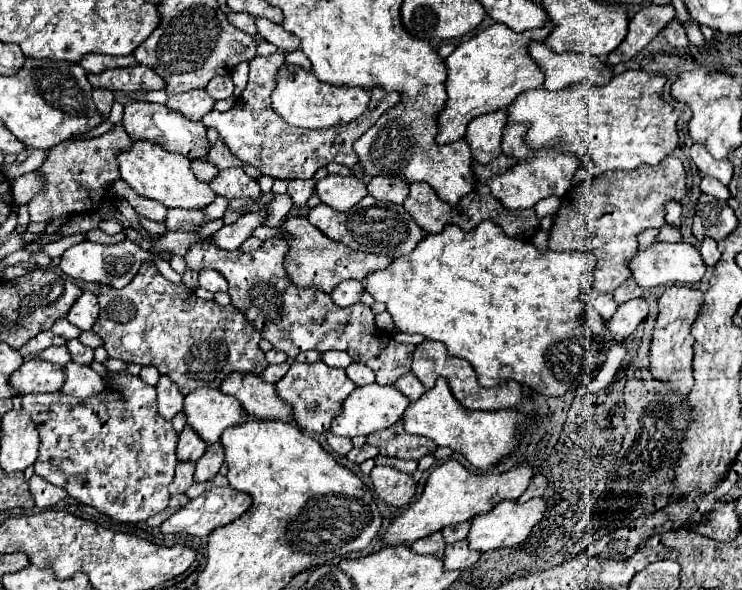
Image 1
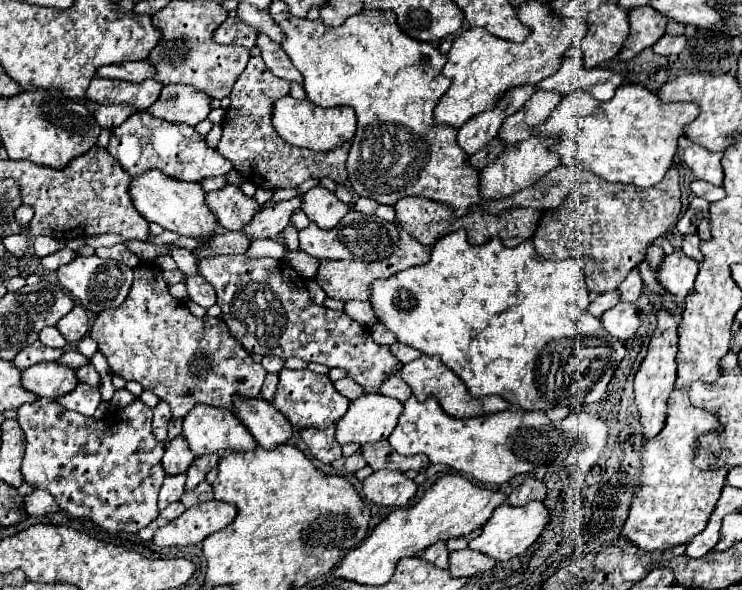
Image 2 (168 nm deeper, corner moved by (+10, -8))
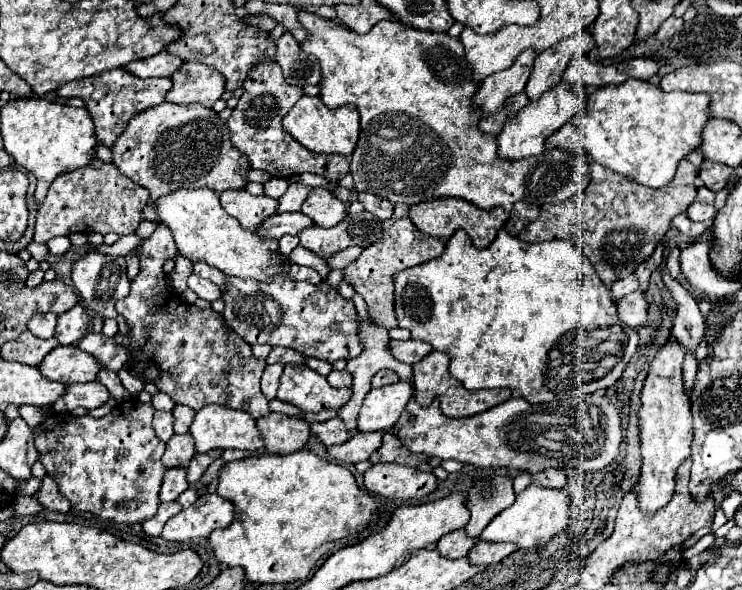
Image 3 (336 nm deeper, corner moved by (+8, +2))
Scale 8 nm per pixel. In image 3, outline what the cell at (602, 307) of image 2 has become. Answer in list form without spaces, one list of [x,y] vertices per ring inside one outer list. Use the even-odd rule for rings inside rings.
[[[632,274],[632,276],[628,276],[628,278],[624,278],[624,280],[616,282],[616,284],[612,284],[610,290],[612,290],[612,298],[618,302],[622,296],[638,290],[638,276]]]

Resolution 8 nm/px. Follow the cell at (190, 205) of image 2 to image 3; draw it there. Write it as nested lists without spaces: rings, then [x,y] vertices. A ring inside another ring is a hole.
[[[208,188],[198,190],[176,190],[170,196],[162,196],[156,202],[162,222],[172,230],[178,252],[192,262],[206,262],[218,268],[226,276],[252,278],[258,282],[268,282],[276,274],[286,274],[290,280],[306,280],[312,284],[322,282],[320,274],[312,268],[292,264],[286,256],[278,252],[276,238],[262,238],[252,230],[240,226],[240,222],[224,212],[218,194]]]

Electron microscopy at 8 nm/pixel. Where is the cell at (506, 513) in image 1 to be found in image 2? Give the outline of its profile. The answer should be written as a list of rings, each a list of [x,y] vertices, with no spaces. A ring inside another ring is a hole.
[[[528,502],[526,506],[520,506],[520,508],[514,508],[510,504],[502,504],[494,510],[492,518],[482,526],[480,536],[470,540],[468,548],[482,552],[482,554],[488,554],[494,560],[510,560],[510,558],[526,552],[534,544],[534,540],[540,536],[540,532],[548,524],[548,518],[550,518],[548,510],[542,502]]]

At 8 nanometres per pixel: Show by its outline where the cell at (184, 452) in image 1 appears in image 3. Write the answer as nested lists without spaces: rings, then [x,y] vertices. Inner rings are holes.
[[[174,434],[170,442],[166,444],[166,452],[162,456],[162,462],[166,468],[184,468],[184,464],[190,462],[190,458],[196,454],[194,440],[190,434]]]

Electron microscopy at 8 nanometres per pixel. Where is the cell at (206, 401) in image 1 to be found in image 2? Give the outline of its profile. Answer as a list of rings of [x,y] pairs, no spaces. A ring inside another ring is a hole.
[[[196,406],[182,418],[182,436],[186,438],[192,454],[204,456],[204,454],[214,454],[214,452],[224,452],[224,450],[252,450],[256,446],[256,440],[252,434],[242,426],[242,422],[234,416],[232,410],[218,410],[214,406]]]

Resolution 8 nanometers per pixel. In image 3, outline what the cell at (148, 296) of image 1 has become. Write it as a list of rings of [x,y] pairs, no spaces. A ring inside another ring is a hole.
[[[158,224],[156,232],[142,240],[136,246],[138,258],[140,258],[140,272],[132,282],[130,294],[124,300],[116,302],[116,312],[126,320],[132,336],[122,336],[120,332],[114,336],[118,344],[126,346],[130,352],[130,370],[146,368],[144,380],[158,384],[158,380],[164,376],[164,392],[176,402],[190,406],[194,412],[198,412],[206,404],[220,404],[228,408],[238,408],[248,412],[254,420],[270,414],[268,400],[260,390],[260,376],[266,368],[264,360],[256,360],[252,356],[250,344],[246,344],[236,332],[230,332],[222,326],[222,316],[214,310],[200,310],[194,304],[186,304],[170,286],[170,278],[164,274],[162,266],[168,258],[176,258],[178,250],[172,240],[172,232],[166,224]]]

